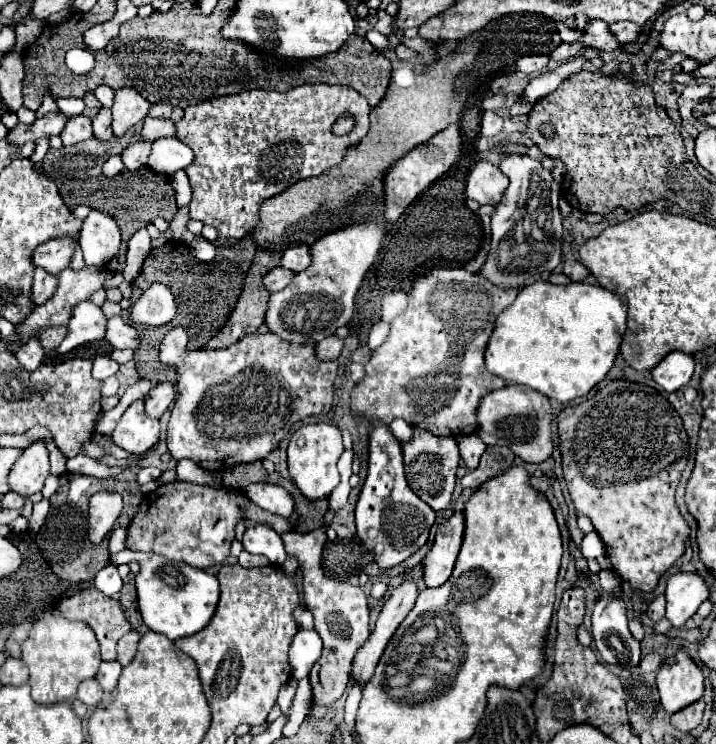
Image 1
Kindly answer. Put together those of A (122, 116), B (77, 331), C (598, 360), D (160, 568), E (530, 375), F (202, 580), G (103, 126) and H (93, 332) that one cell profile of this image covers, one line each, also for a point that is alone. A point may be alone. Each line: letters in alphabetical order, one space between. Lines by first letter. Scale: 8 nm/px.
A
B H
C E
D F
G

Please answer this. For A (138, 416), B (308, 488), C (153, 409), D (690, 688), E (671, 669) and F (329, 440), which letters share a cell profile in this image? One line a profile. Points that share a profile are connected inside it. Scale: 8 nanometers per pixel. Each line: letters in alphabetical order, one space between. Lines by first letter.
A
B F
C
D E

